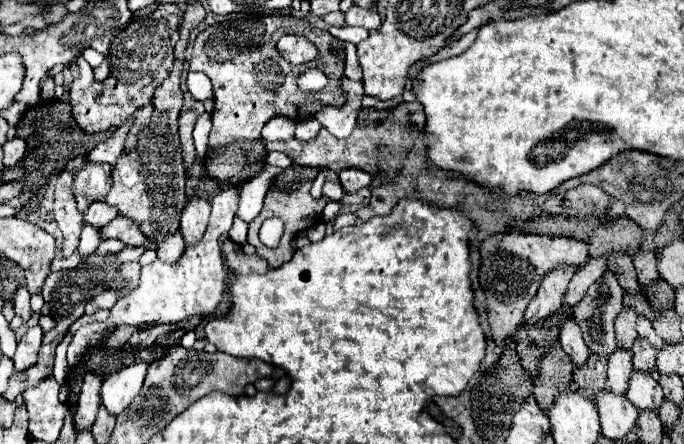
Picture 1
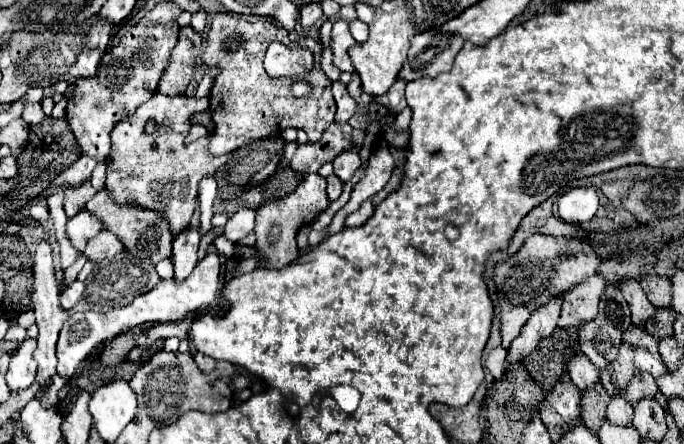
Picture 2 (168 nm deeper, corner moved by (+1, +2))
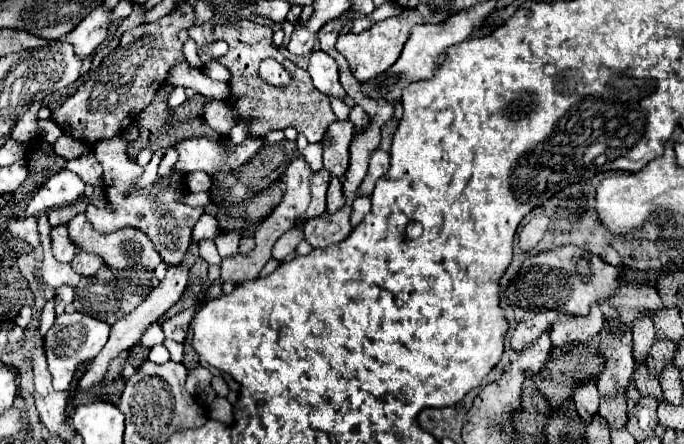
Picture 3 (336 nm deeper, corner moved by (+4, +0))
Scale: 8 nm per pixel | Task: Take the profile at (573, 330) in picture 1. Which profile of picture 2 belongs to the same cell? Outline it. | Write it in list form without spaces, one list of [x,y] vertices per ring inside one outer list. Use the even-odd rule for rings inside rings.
[[[571,352],[567,356],[567,374],[579,390],[587,390],[599,380],[599,370],[581,352]]]

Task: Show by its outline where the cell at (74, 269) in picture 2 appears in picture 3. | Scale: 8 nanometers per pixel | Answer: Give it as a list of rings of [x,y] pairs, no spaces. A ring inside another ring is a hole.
[[[54,300],[46,302],[44,310],[42,310],[42,316],[40,316],[40,336],[44,336],[48,332],[48,328],[51,328],[54,324]]]

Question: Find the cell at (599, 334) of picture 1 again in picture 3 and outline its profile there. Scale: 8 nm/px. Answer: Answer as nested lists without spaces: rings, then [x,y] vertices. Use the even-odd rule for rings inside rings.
[[[618,320],[604,322],[598,334],[598,348],[606,358],[604,372],[596,380],[600,396],[626,394],[636,364],[632,358],[632,330],[618,324]]]

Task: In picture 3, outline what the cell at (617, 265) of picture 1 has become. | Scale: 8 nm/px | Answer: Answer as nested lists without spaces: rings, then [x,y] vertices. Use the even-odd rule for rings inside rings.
[[[640,316],[638,322],[634,322],[632,340],[634,340],[632,356],[634,356],[636,364],[642,364],[642,362],[648,358],[650,348],[652,348],[654,340],[656,340],[656,332],[654,332],[654,322],[652,322],[652,318]]]

